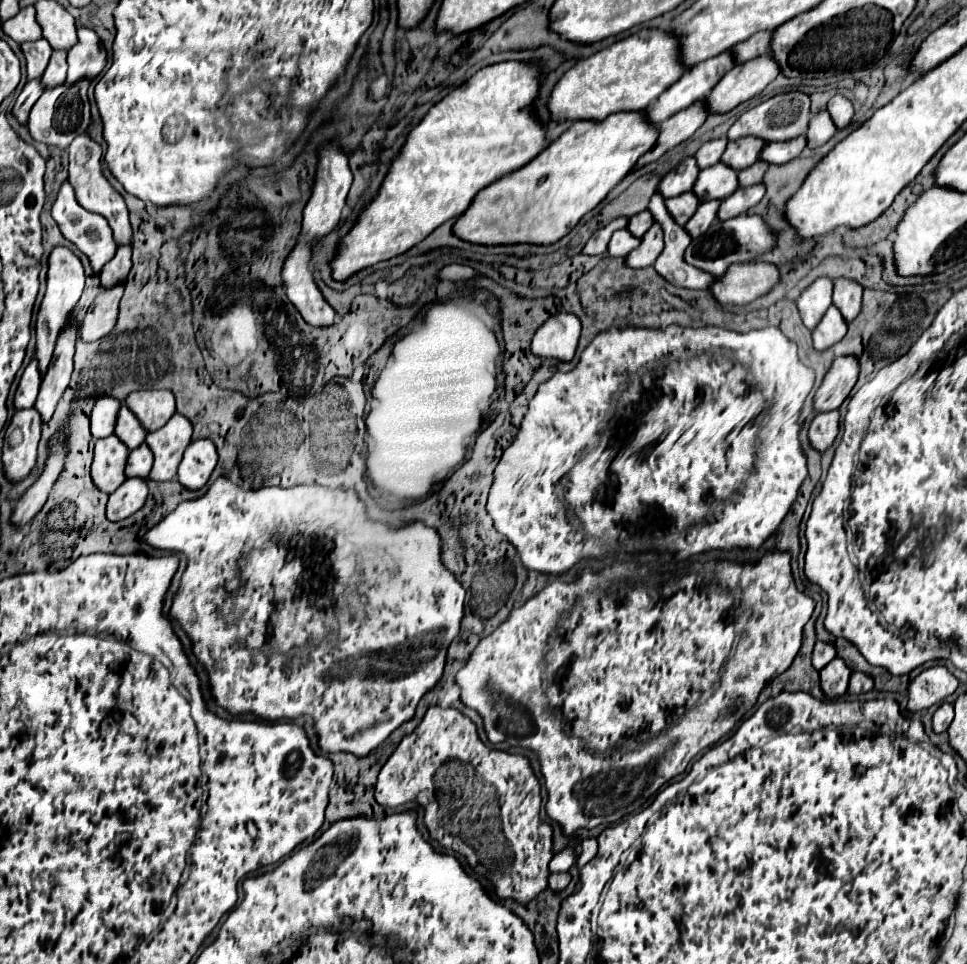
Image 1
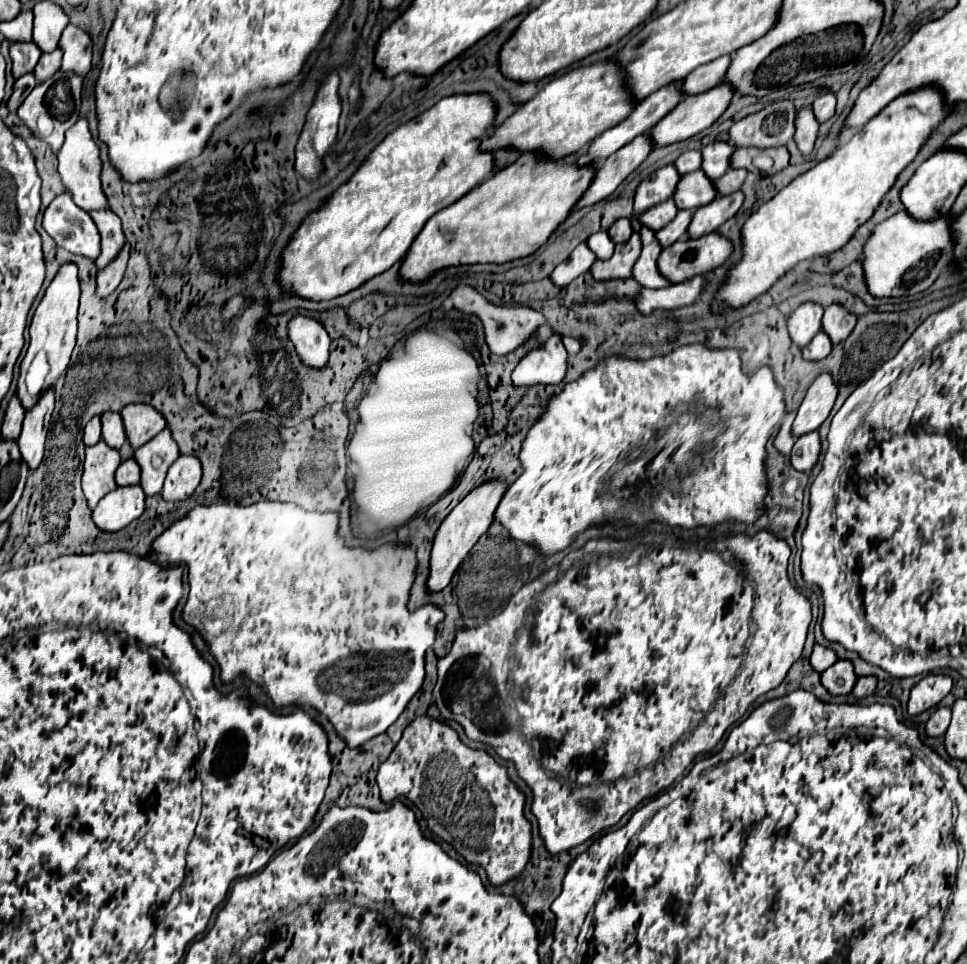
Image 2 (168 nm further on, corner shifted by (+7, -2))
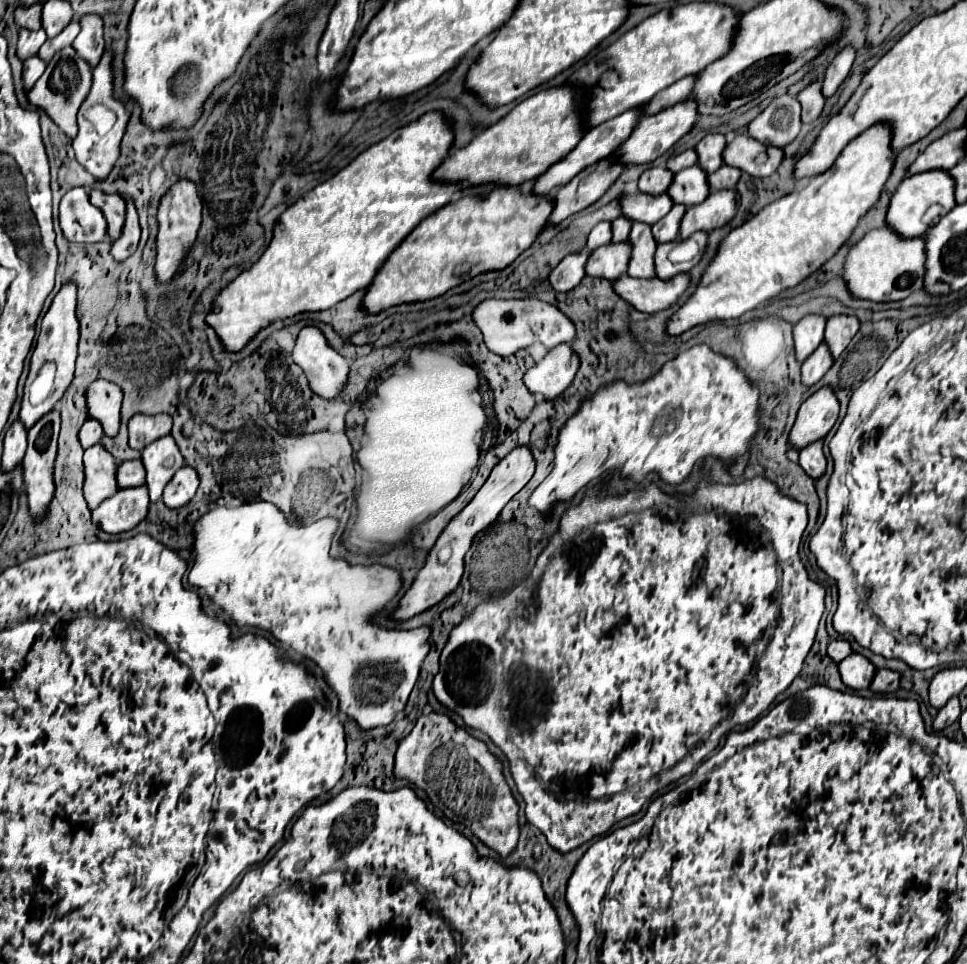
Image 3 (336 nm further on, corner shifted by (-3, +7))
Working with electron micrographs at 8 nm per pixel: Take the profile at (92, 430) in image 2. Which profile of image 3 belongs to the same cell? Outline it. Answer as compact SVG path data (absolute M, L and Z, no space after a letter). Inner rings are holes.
M88 419L88 421L82 425L82 429L78 431L80 445L84 445L84 449L100 443L102 435L104 435L104 433L102 433L102 429L100 429L100 423L98 423L98 421L92 421L92 419Z

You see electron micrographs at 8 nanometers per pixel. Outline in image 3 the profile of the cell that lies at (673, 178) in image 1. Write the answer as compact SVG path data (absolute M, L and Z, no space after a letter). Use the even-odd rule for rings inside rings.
M652 167L640 175L638 189L648 195L662 195L666 193L670 183L672 183L672 173L666 167Z

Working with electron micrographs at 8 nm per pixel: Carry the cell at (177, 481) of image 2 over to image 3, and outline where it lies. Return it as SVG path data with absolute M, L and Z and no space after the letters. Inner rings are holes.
M184 465L168 481L162 501L170 509L180 509L194 497L196 489L198 489L198 473L192 467Z

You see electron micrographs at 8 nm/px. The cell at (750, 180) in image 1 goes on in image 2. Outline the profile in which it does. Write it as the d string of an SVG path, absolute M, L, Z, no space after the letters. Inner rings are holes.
M732 168L728 170L722 178L714 180L714 186L718 190L718 194L732 194L732 192L738 192L740 186L744 184L744 178L746 178L748 170L742 170L742 168Z

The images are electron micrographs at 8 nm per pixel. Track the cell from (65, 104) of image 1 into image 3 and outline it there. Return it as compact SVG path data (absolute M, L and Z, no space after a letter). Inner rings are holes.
M68 45L64 49L60 49L60 53L56 53L52 57L52 61L48 61L48 67L44 71L44 75L34 83L34 87L28 91L28 101L40 109L46 111L46 115L68 135L68 137L76 137L78 133L78 123L76 123L76 113L78 107L82 105L84 97L90 91L90 83L92 83L92 69L90 65L76 55L74 47Z

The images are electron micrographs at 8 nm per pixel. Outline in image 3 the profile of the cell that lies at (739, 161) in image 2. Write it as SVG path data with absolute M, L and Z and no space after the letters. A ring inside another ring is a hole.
M736 135L726 145L722 159L726 165L736 167L752 177L768 177L780 167L784 155L782 155L782 149L778 149L778 147L762 147L756 139L748 137L748 135ZM762 151L768 155L768 161L764 165L758 165L756 157Z

